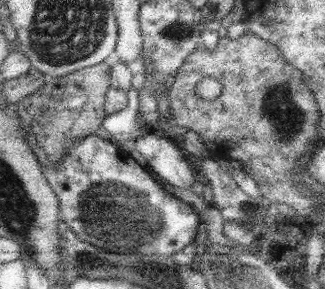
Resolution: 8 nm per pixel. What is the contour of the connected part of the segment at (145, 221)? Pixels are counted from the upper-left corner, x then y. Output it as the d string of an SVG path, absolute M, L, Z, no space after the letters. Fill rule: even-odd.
M88 134L85 139L82 139L77 145L74 145L67 151L59 164L60 167L56 170L51 170L47 166L43 168L43 175L45 179L50 181L53 187L53 191L59 200L59 210L61 215L61 221L66 228L70 228L76 235L86 243L90 243L98 248L108 250L110 253L118 252L118 254L139 254L140 256L170 256L174 255L177 251L184 249L186 245L193 243L196 233L199 229L200 216L193 211L193 208L184 201L181 201L176 196L165 191L162 184L154 180L150 171L145 167L141 167L130 157L129 153L125 153L123 149L112 146L108 141L97 137L95 134Z

